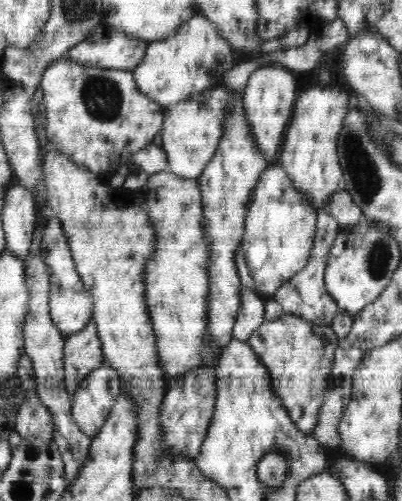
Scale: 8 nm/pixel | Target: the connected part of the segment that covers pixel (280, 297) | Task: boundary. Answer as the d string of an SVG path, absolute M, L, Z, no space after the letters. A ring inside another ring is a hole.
M326 210L319 212L316 223L316 232L314 246L307 264L303 270L295 274L289 282L285 282L282 288L277 290L272 299L281 305L283 314L294 314L315 325L331 325L333 318L337 316L338 308L335 299L327 291L324 275L327 268L328 257L331 248L335 243L341 229L338 221Z

